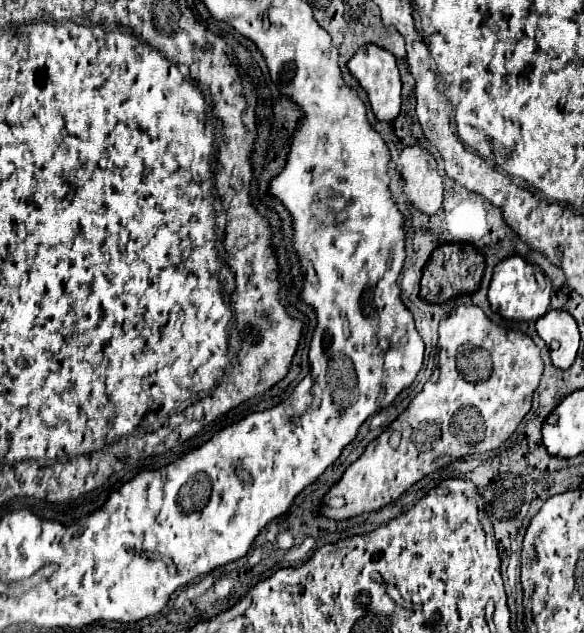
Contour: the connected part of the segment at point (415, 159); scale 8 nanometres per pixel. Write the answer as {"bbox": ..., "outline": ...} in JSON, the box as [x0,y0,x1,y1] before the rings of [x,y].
{"bbox":[398,145,444,215],"outline":[[[418,145],[406,147],[398,157],[398,167],[404,181],[404,195],[422,213],[434,215],[442,205],[444,193],[444,183],[438,175],[434,157]]]}

